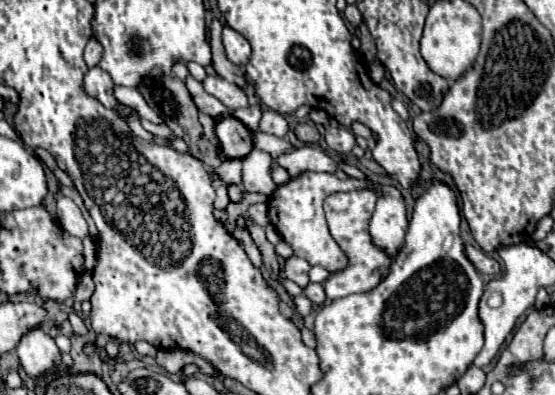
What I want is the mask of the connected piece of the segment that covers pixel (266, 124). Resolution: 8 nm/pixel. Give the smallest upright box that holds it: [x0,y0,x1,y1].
[260,110,288,138]

